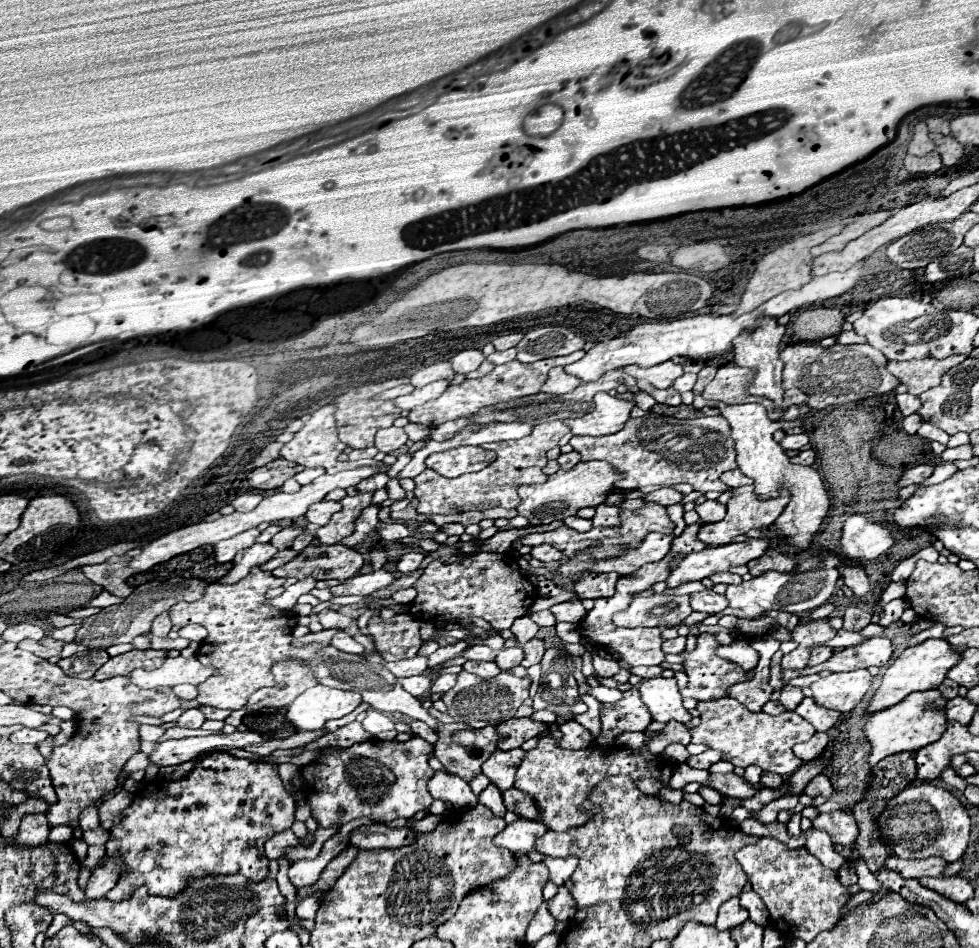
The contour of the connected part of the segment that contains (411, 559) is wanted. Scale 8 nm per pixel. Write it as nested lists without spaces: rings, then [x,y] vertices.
[[[416,550],[406,552],[406,554],[402,554],[402,556],[398,558],[396,570],[402,572],[402,574],[410,574],[410,572],[414,572],[414,570],[420,568],[422,560],[424,560],[424,554],[422,554],[422,552],[416,552]]]

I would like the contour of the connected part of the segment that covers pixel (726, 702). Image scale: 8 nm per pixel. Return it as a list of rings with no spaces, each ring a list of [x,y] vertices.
[[[722,698],[710,702],[698,702],[696,710],[700,713],[700,726],[690,728],[694,744],[706,744],[712,750],[722,752],[722,760],[732,762],[734,766],[746,768],[750,764],[760,766],[766,772],[780,776],[790,776],[804,762],[792,752],[792,746],[806,742],[816,732],[810,722],[806,722],[796,712],[784,712],[780,716],[770,716],[763,712],[748,712],[738,700]]]

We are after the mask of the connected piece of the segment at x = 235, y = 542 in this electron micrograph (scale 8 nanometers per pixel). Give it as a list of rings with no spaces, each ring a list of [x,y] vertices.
[[[250,528],[246,532],[240,532],[228,540],[222,540],[216,544],[216,560],[218,562],[230,562],[240,550],[252,546],[256,542],[256,538],[260,536],[258,528]]]

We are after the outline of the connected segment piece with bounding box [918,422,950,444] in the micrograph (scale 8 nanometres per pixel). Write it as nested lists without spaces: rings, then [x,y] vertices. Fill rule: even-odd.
[[[922,422],[922,426],[918,428],[918,436],[926,438],[926,440],[936,440],[936,442],[940,442],[940,444],[946,444],[948,438],[950,438],[946,432],[942,432],[940,428],[936,428],[936,426],[930,424],[930,422]]]

